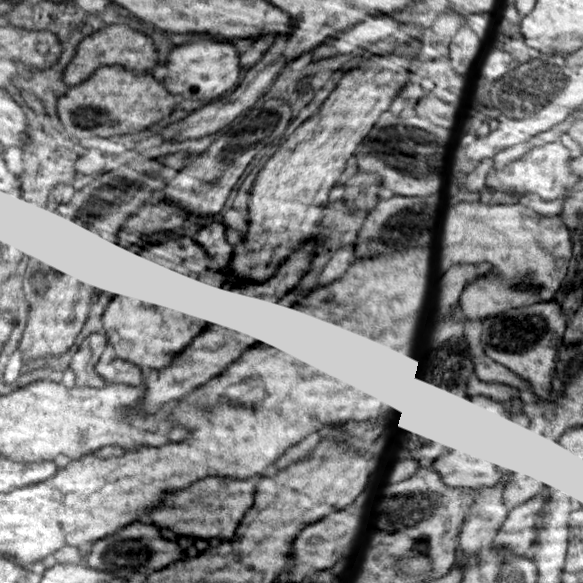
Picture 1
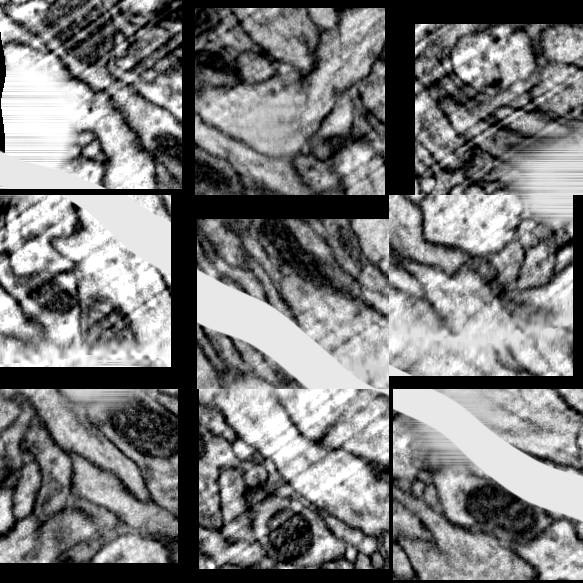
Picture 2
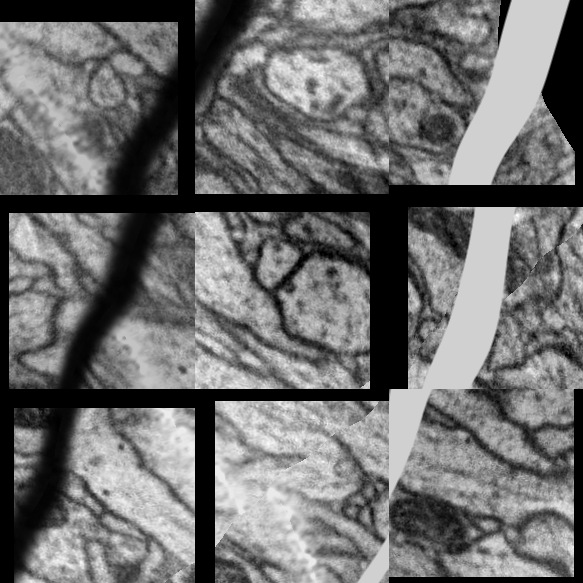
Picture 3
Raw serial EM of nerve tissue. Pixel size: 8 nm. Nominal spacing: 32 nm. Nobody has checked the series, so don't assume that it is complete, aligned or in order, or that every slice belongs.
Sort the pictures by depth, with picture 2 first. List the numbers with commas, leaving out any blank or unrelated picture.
2, 3, 1

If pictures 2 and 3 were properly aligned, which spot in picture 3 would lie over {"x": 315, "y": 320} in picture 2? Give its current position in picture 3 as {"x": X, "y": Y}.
{"x": 171, "y": 369}

